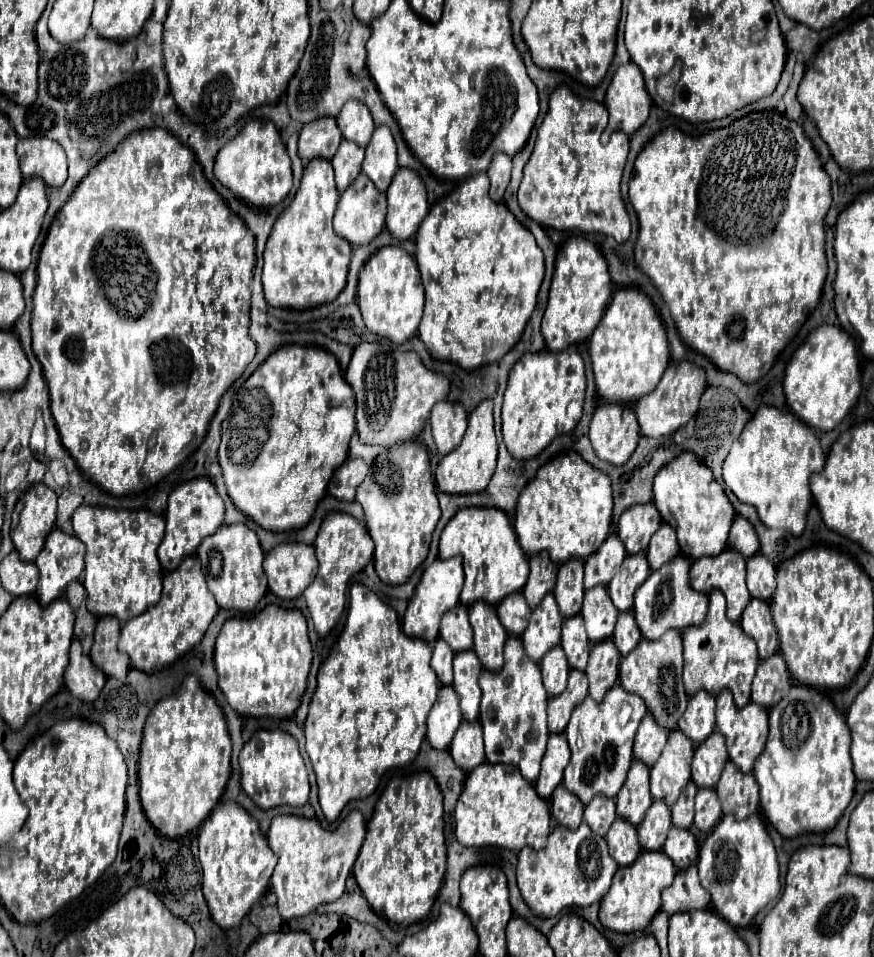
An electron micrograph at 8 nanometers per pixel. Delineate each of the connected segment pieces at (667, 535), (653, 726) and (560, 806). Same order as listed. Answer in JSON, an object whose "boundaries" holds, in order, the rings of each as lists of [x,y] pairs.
{"boundaries":[[[[662,524],[660,530],[654,534],[648,550],[646,550],[650,568],[652,568],[652,570],[658,570],[658,568],[662,568],[664,564],[672,562],[678,554],[680,554],[680,546],[678,546],[674,528],[668,526],[668,524]]],[[[646,714],[636,736],[634,736],[632,756],[636,760],[644,762],[648,768],[652,768],[654,762],[658,760],[658,756],[662,754],[662,748],[666,744],[666,736],[668,736],[668,732],[656,724],[654,716]]],[[[560,784],[552,794],[552,814],[560,826],[576,830],[582,822],[584,806],[578,796],[574,796],[570,790],[564,788],[564,784]]]]}

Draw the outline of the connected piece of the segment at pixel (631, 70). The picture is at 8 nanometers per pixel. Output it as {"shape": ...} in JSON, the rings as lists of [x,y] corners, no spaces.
{"shape":[[[634,62],[620,66],[610,82],[608,92],[606,92],[606,110],[610,114],[610,122],[608,122],[610,130],[622,130],[624,134],[632,136],[648,120],[650,106],[652,106],[652,98],[644,88],[644,76],[638,70],[638,66]]]}

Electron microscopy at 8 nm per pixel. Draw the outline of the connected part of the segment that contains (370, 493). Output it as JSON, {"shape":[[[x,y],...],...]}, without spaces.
{"shape":[[[416,442],[392,446],[386,456],[374,460],[366,480],[358,486],[356,500],[364,508],[366,528],[376,544],[376,574],[386,584],[404,584],[426,560],[432,532],[440,520],[428,450]]]}

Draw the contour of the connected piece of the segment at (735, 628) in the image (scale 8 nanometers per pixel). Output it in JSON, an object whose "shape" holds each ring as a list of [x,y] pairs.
{"shape":[[[720,590],[708,594],[708,614],[700,626],[688,626],[682,632],[684,640],[684,688],[688,694],[706,690],[710,694],[720,694],[720,690],[730,690],[738,708],[750,702],[750,684],[758,666],[756,642],[744,634],[740,624],[726,618],[726,598]]]}

